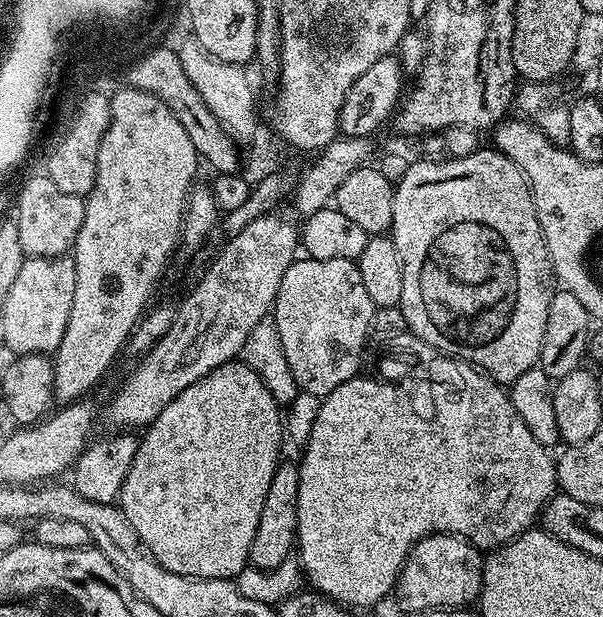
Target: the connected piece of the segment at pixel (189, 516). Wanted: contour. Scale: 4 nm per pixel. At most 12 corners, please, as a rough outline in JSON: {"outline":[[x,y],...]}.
{"outline":[[245,362],[143,431],[118,505],[162,568],[235,579],[282,461]]}

